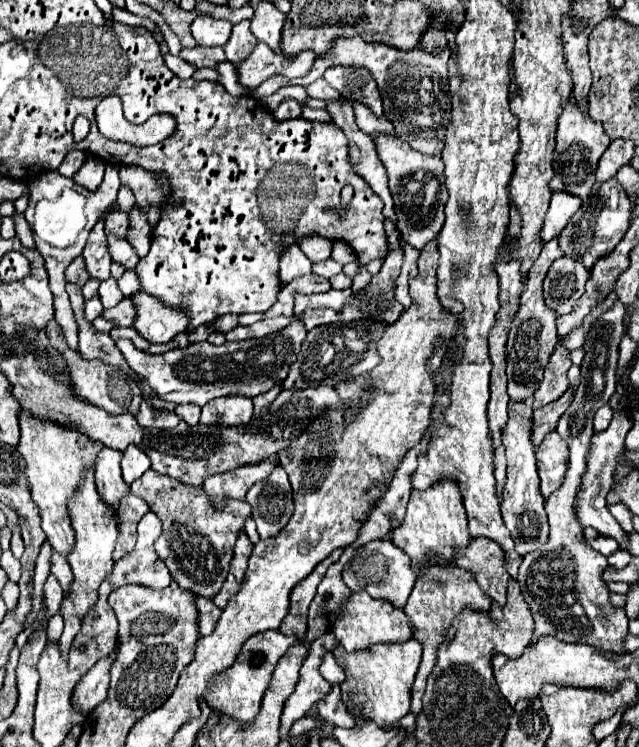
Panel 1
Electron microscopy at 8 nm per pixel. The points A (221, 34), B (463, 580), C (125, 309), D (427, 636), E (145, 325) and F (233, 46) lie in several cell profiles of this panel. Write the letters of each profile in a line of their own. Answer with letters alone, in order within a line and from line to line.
A
B D
C
E
F

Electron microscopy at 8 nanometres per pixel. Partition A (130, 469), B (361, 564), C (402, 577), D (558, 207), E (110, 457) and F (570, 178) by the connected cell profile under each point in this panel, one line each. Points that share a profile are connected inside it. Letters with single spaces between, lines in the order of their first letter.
A
B C
D
E
F

